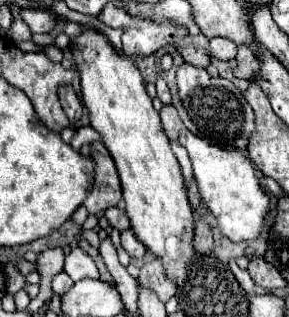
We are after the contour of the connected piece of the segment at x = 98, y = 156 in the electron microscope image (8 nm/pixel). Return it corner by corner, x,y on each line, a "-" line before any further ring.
101,141
93,143
91,157
95,161
95,185
83,205
91,215
97,215
99,211
115,207
121,201
121,181
115,169
115,161

